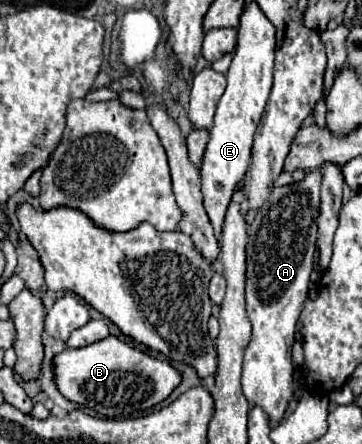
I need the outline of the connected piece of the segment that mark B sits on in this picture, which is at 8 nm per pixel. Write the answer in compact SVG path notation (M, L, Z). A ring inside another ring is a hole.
M119 337L101 339L89 347L67 349L53 359L57 389L73 403L91 407L103 417L129 419L171 395L183 375L169 363L129 345Z

